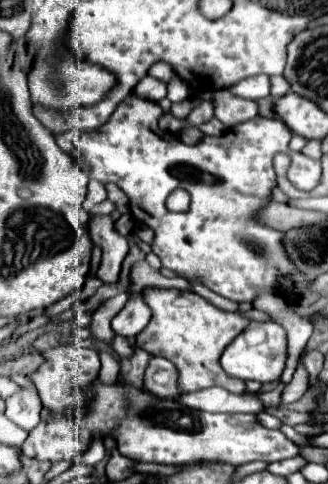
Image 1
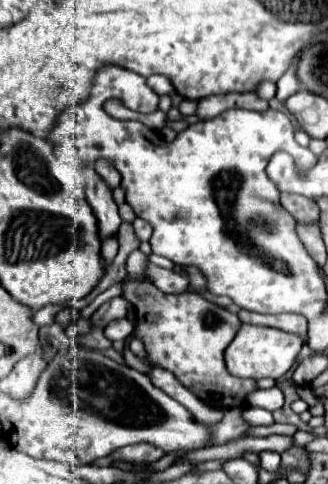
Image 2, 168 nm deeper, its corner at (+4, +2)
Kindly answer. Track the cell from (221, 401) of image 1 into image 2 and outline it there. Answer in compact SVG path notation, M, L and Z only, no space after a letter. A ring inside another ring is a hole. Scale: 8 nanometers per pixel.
M273 386L269 390L255 390L247 396L247 402L249 402L249 406L261 406L261 408L273 412L283 406L283 392L277 386Z

